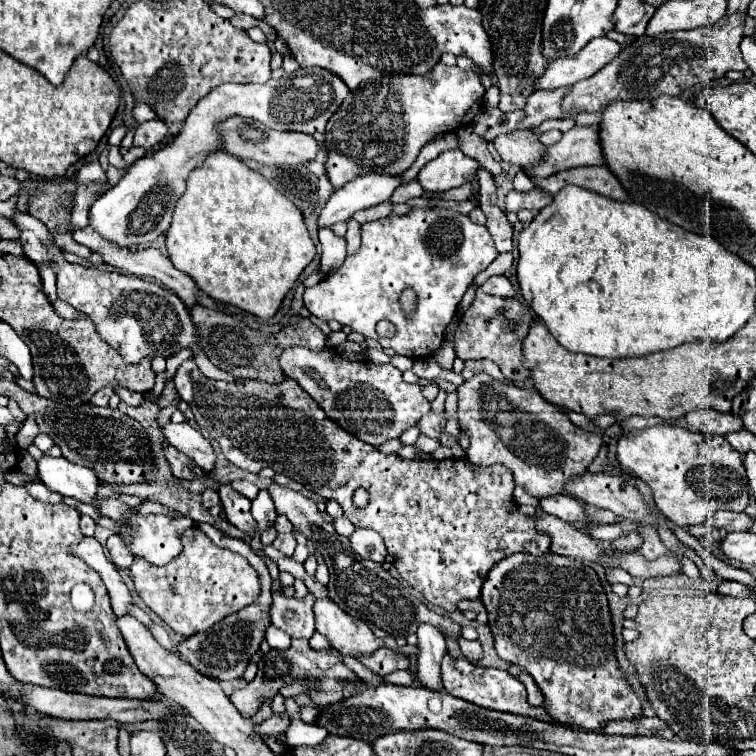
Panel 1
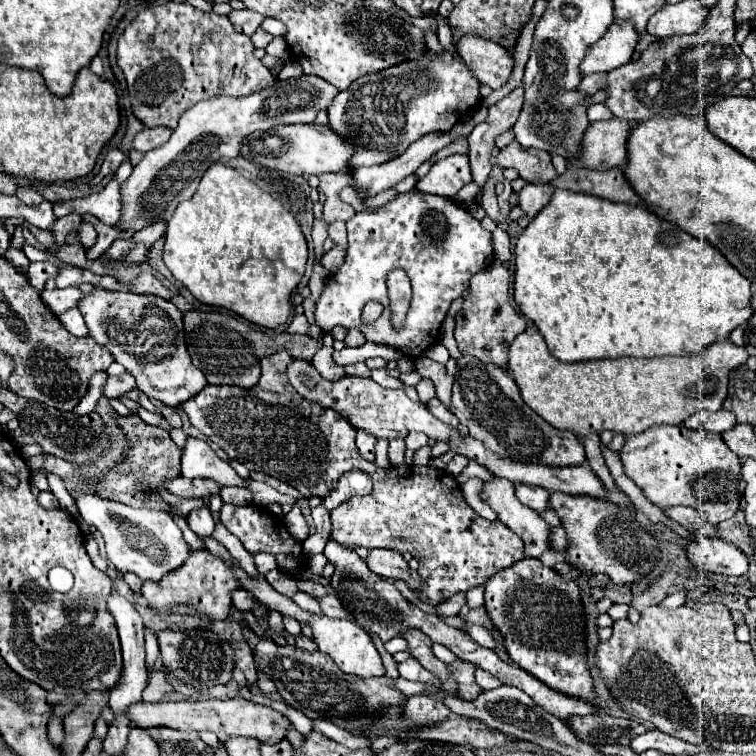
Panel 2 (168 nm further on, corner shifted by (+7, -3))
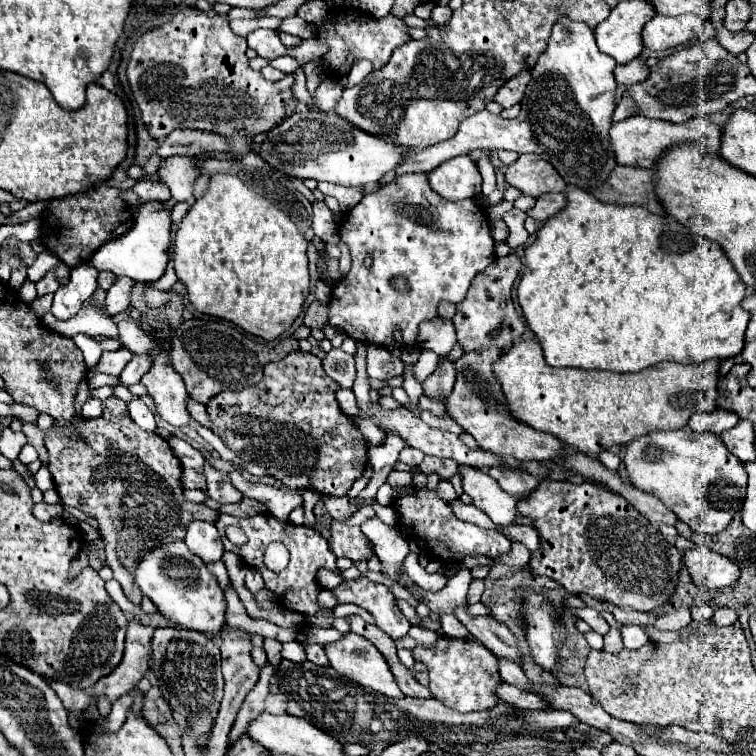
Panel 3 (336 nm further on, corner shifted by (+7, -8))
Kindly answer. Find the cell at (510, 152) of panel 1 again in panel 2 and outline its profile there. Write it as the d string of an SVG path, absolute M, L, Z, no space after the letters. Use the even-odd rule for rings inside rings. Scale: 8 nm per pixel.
M508 145L498 151L496 165L506 169L512 167L526 183L550 183L558 173L552 165L552 159L546 151L522 149L516 145Z

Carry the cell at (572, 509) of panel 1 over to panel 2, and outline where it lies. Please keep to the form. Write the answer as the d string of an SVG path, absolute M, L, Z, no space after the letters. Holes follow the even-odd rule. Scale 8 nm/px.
M516 485L516 497L520 503L532 507L534 511L542 513L546 509L550 509L550 493L544 491L542 487L530 487L530 485Z

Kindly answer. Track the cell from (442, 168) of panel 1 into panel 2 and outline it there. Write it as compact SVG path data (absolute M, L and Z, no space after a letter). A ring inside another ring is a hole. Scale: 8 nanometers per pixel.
M450 155L430 167L426 177L416 183L422 193L434 193L440 197L454 197L466 183L472 181L468 155Z

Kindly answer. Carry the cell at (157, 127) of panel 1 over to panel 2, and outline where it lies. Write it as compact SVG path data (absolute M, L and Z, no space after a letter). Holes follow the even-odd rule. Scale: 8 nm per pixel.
M144 127L144 129L134 137L134 143L132 143L132 145L134 145L134 149L138 149L138 151L150 151L150 149L166 143L166 141L170 139L170 135L172 135L172 129L168 129L168 127L154 127L154 129Z

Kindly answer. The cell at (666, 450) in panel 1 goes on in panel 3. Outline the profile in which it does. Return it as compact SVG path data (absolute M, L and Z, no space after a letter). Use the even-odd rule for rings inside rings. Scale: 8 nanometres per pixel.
M692 428L650 432L626 446L624 464L636 488L656 496L694 532L716 534L724 530L746 498L746 470L728 452L716 434L694 432Z

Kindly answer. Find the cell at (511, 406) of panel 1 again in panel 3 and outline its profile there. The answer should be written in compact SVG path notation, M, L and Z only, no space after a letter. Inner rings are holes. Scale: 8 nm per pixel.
M484 348L482 352L464 352L464 356L460 360L456 360L456 386L452 390L452 394L448 396L448 412L450 418L454 418L468 434L474 436L474 440L478 442L480 448L486 448L490 452L498 452L498 456L510 456L514 460L536 460L536 462L548 462L548 460L556 460L562 452L562 442L550 434L538 432L518 420L514 420L504 406L504 394L500 390L500 384L492 372L492 362L496 362L500 358L502 350L500 348Z

